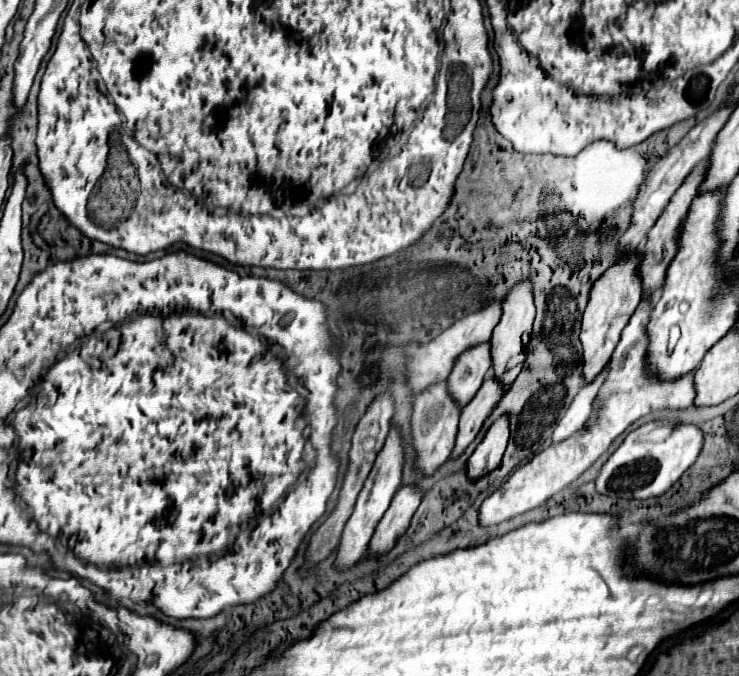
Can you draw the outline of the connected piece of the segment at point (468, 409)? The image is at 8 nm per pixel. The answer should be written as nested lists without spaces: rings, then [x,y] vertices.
[[[493,372],[483,380],[479,392],[473,396],[473,400],[469,402],[469,406],[465,406],[461,410],[461,420],[459,420],[459,432],[457,432],[457,444],[451,452],[451,458],[457,458],[477,436],[477,432],[481,430],[483,422],[487,420],[487,416],[495,410],[497,402],[505,396],[505,392],[501,392],[501,384],[497,384],[497,380],[493,380]]]

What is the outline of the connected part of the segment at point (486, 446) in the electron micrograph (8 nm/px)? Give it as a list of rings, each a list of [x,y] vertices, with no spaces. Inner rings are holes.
[[[503,414],[493,422],[489,432],[485,434],[483,442],[475,448],[467,462],[467,474],[471,478],[485,476],[487,472],[495,470],[503,458],[503,452],[509,442],[509,416]]]

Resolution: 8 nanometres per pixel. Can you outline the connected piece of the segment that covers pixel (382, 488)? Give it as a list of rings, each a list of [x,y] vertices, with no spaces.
[[[393,424],[391,430],[389,430],[389,436],[387,436],[387,440],[385,440],[385,446],[381,448],[381,452],[379,452],[379,456],[377,456],[377,460],[375,460],[375,464],[373,464],[371,474],[367,476],[365,486],[363,486],[363,490],[361,490],[359,496],[357,496],[353,514],[349,516],[349,520],[347,520],[347,524],[345,524],[345,530],[343,530],[339,548],[337,548],[337,560],[335,560],[335,564],[337,564],[339,568],[353,566],[353,564],[367,552],[369,540],[371,540],[371,536],[373,536],[373,532],[375,532],[375,526],[377,526],[379,520],[383,518],[385,510],[387,510],[389,504],[391,504],[393,494],[397,492],[397,488],[399,488],[399,484],[401,484],[403,464],[405,464],[403,438],[401,438],[399,428]]]

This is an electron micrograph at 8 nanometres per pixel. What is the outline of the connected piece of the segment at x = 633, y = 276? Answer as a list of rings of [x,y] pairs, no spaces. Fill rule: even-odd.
[[[637,250],[629,260],[621,260],[621,264],[611,266],[595,284],[589,296],[589,304],[583,314],[583,326],[581,326],[581,344],[583,344],[583,360],[585,370],[583,376],[587,382],[591,382],[601,368],[609,362],[609,356],[613,354],[613,348],[617,346],[617,340],[621,336],[621,328],[629,322],[629,316],[633,316],[637,304],[641,302],[643,288],[641,288],[641,276],[639,266],[643,260],[643,252]]]

